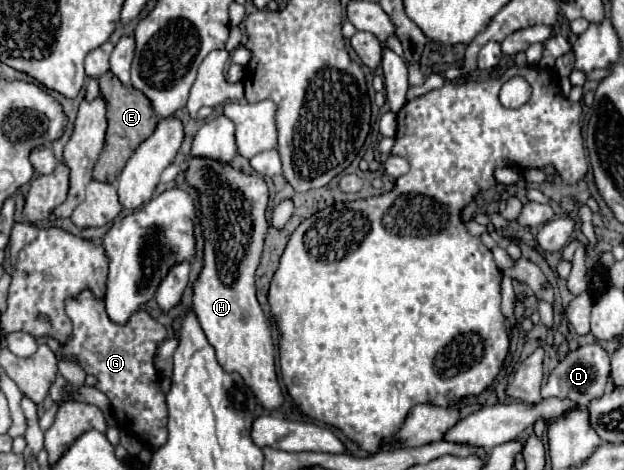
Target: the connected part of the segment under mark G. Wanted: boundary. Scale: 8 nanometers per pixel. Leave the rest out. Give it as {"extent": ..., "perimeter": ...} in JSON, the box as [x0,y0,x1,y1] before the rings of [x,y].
{"extent":[47,288,167,450],"perimeter":[[[89,288],[81,290],[77,296],[69,296],[65,312],[73,324],[71,336],[61,346],[53,336],[49,336],[47,344],[51,350],[59,358],[77,362],[87,374],[97,376],[97,388],[107,394],[125,430],[135,434],[153,450],[161,448],[167,440],[167,408],[165,394],[157,382],[153,356],[157,344],[167,338],[167,330],[145,310],[137,310],[125,324],[113,322],[105,312],[105,300],[95,296]]]}

